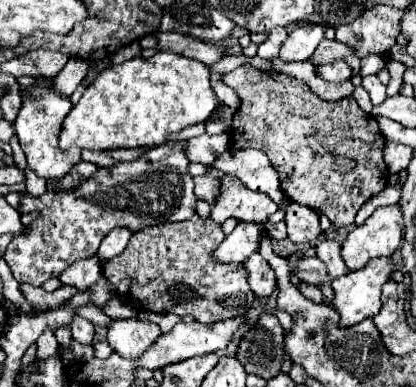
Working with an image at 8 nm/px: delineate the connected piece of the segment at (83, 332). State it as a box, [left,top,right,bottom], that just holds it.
[70,316,94,344]

